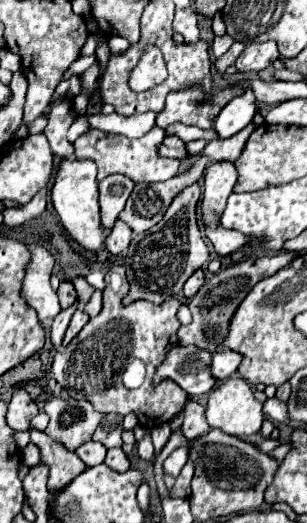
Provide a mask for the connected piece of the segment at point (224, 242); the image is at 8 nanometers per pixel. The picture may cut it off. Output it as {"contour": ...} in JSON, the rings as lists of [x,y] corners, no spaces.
{"contour":[[[218,227],[216,231],[206,229],[206,237],[212,241],[218,255],[230,255],[230,253],[238,251],[246,243],[244,235],[240,235],[238,231],[228,231],[224,227]]]}

